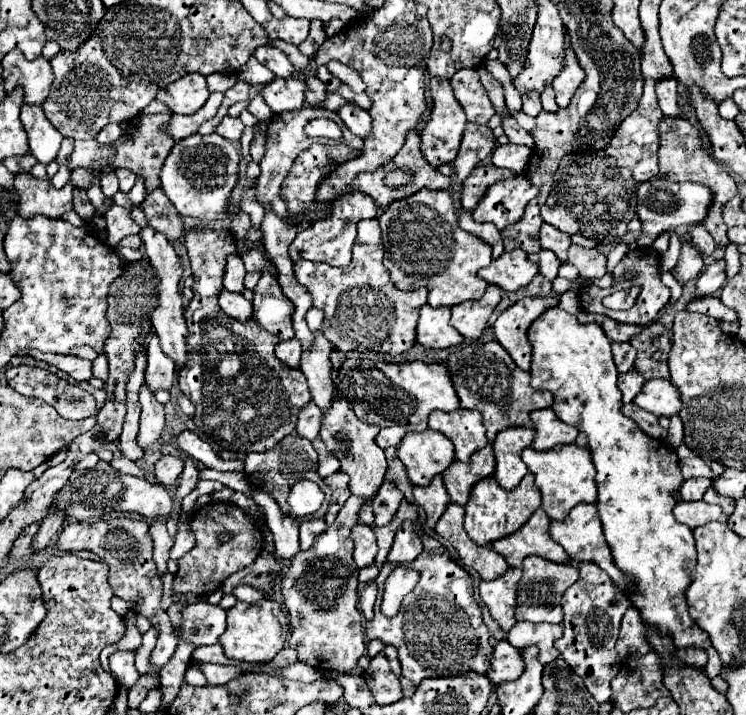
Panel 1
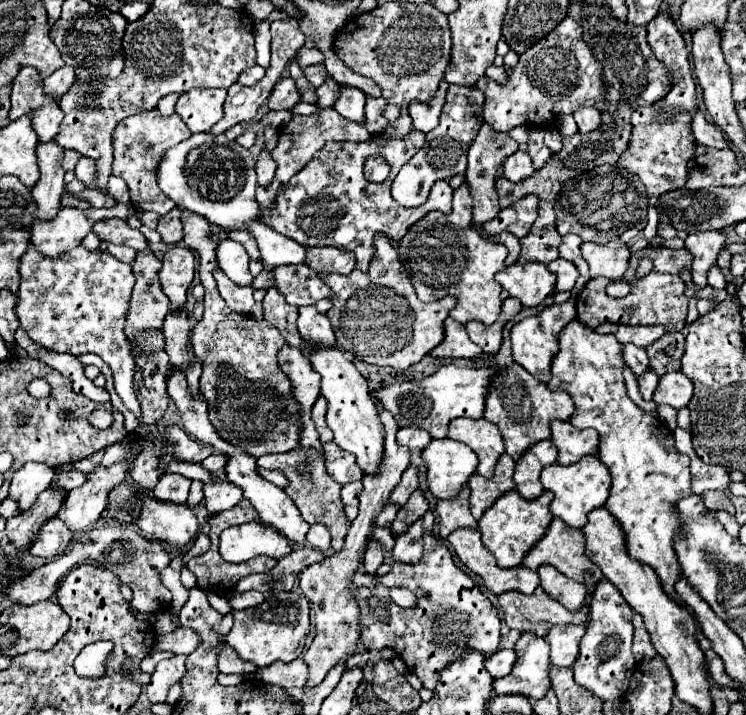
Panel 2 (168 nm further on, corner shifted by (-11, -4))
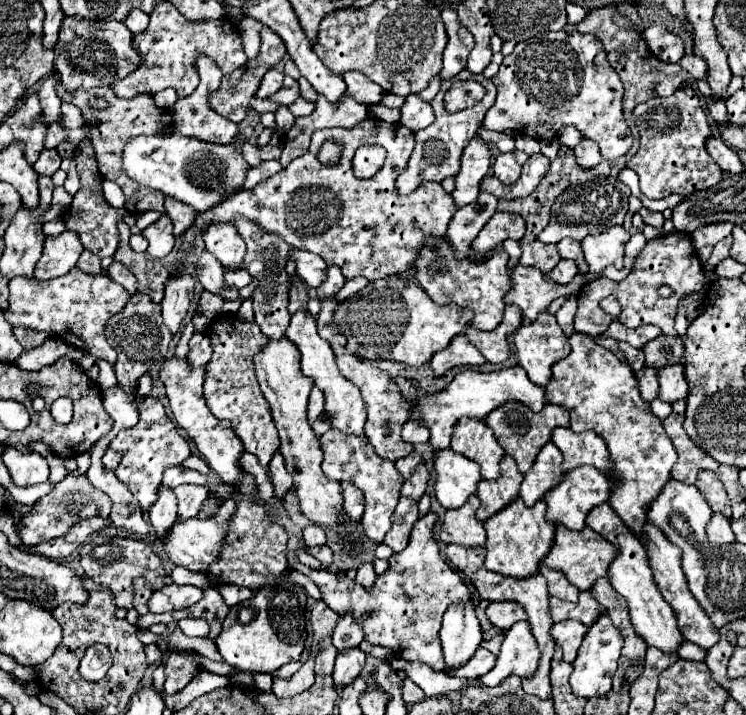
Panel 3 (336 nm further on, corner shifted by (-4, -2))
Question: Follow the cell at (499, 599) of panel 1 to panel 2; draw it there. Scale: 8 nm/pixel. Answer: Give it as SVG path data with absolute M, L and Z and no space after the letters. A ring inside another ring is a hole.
M540 587L532 597L524 597L522 593L502 593L498 603L504 611L504 621L510 629L518 629L520 633L532 631L538 637L544 637L552 625L564 623L582 623L590 621L588 603L578 611L568 611L558 601L548 597L548 593Z

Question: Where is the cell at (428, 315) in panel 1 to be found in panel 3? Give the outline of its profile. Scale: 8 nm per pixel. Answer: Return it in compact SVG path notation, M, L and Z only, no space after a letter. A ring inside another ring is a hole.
M457 335L457 339L453 339L453 343L449 343L449 347L445 347L443 351L437 351L437 355L433 355L433 359L429 361L429 367L435 371L435 375L443 375L445 371L459 367L459 365L483 365L485 357L477 351L477 347L473 347L465 335Z

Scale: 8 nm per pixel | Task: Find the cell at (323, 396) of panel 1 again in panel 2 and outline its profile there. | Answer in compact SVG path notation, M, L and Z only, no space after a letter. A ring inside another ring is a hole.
M314 305L298 309L298 331L304 341L320 341L320 345L336 345L332 325L324 313L318 313Z

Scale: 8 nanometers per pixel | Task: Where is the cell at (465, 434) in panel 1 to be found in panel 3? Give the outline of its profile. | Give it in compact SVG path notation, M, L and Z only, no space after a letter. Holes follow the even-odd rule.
M459 419L451 435L451 449L477 461L483 479L499 477L499 461L505 451L481 419Z

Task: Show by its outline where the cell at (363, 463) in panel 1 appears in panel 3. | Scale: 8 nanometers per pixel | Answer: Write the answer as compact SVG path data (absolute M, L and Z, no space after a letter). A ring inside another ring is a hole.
M297 311L297 315L291 317L291 325L289 325L285 337L301 353L301 371L305 375L311 375L315 379L315 385L325 393L325 409L323 409L325 421L329 421L333 429L337 429L337 431L341 431L345 435L365 435L365 419L367 417L365 417L365 405L363 405L361 393L351 381L347 381L339 373L339 369L335 365L333 349L325 339L319 337L315 319L305 315L303 311Z

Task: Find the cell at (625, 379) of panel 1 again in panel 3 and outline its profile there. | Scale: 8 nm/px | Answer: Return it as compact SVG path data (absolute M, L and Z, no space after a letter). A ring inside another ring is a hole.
M643 367L641 371L635 373L637 381L639 381L639 393L645 401L653 401L657 397L659 385L657 385L657 371L651 367Z

